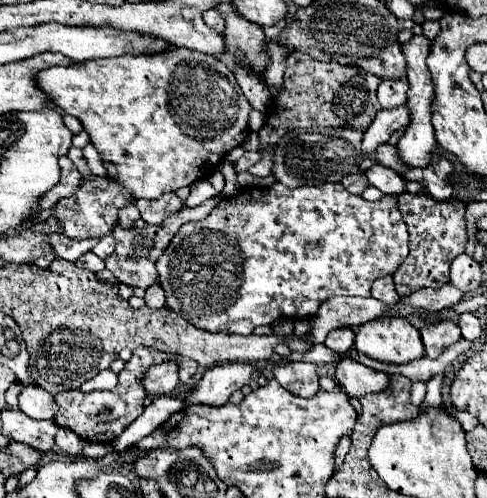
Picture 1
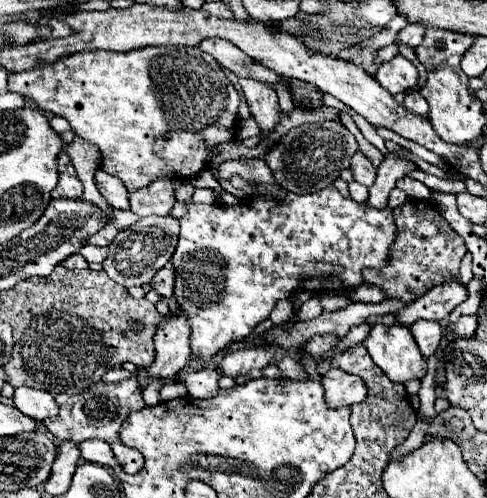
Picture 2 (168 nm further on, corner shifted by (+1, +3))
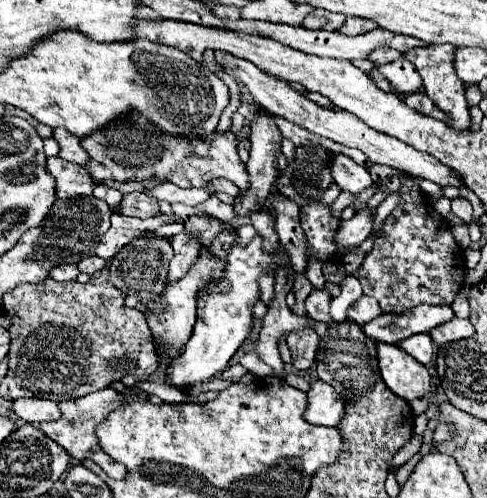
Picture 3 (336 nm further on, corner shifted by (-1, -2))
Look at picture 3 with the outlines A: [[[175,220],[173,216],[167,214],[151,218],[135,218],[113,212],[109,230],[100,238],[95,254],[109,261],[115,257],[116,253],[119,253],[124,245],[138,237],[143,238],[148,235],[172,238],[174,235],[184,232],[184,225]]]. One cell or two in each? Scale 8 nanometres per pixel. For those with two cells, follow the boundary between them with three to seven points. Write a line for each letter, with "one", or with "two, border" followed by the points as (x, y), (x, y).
A: two, border (174, 222), (165, 223), (146, 234)

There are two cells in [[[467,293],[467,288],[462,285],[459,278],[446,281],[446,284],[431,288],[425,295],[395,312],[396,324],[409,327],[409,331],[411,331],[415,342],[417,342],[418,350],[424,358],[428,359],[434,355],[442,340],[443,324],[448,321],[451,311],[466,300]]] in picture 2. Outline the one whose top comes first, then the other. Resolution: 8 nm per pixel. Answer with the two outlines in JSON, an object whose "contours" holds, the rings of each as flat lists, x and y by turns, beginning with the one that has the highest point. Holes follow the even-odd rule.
{"contours":[[[459,278,446,281,446,284,431,288,425,295,395,312,396,324,408,327,416,320,445,324,451,311,466,300,467,293]],[[416,320,408,327,422,356,428,359,434,355,442,340,443,324,435,321]]]}

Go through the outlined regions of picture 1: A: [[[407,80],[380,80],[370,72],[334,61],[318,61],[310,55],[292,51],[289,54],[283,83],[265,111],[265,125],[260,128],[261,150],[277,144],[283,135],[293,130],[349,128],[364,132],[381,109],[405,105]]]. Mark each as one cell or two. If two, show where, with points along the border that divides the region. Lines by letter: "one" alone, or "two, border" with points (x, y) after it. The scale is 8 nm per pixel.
A: two, border (381, 80), (376, 89), (376, 98), (381, 108)

